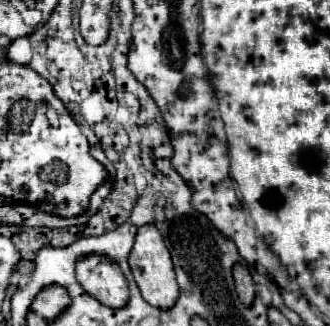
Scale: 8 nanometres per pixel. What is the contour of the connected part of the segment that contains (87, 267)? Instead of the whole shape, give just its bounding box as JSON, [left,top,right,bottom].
[75,255,129,307]

